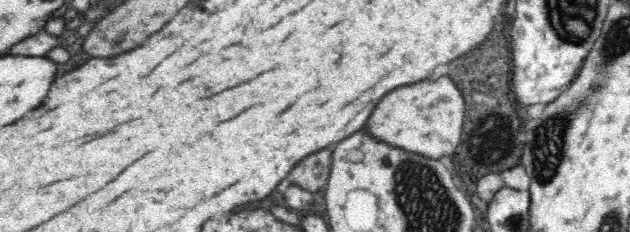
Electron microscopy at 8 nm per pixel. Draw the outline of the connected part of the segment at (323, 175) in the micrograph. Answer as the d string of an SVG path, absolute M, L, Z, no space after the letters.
M325 148L315 152L313 156L307 156L307 160L299 162L291 172L289 172L288 184L293 182L297 186L315 192L319 188L323 188L330 178L330 168L333 150Z

